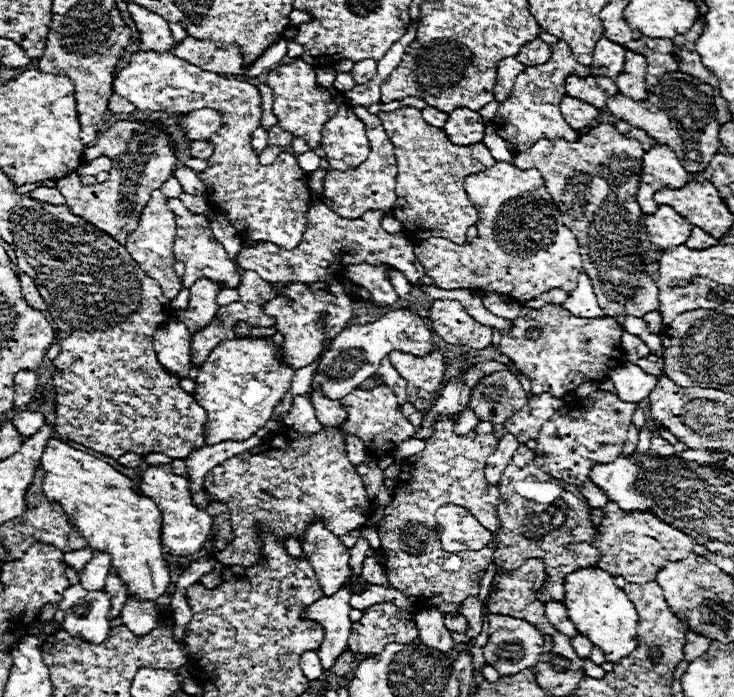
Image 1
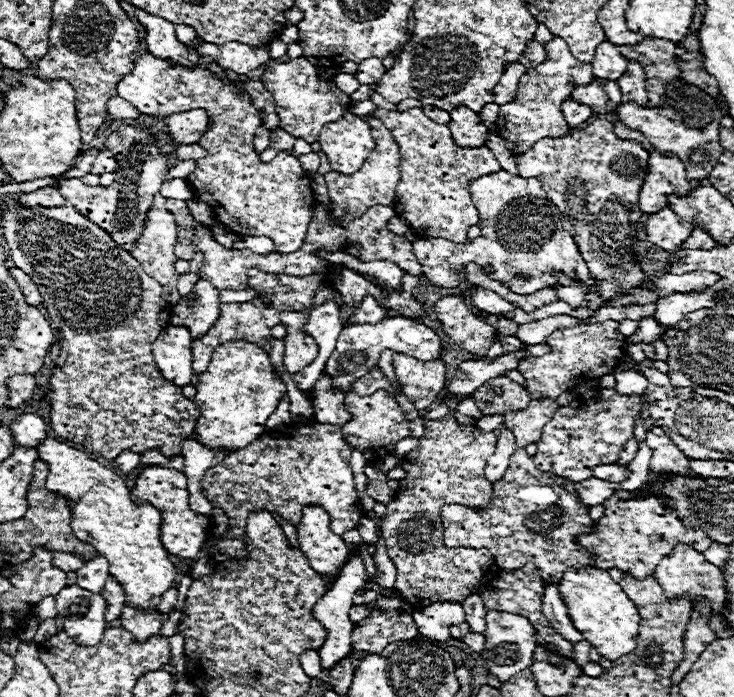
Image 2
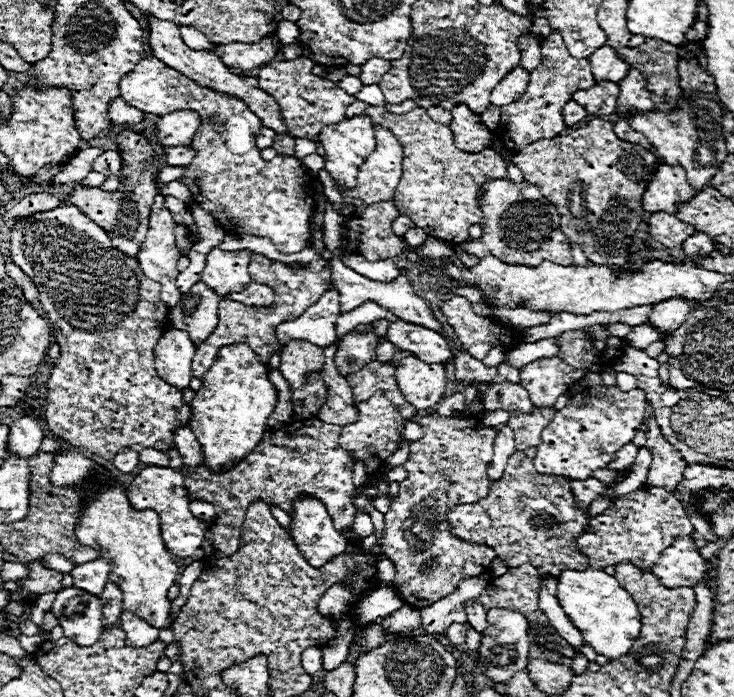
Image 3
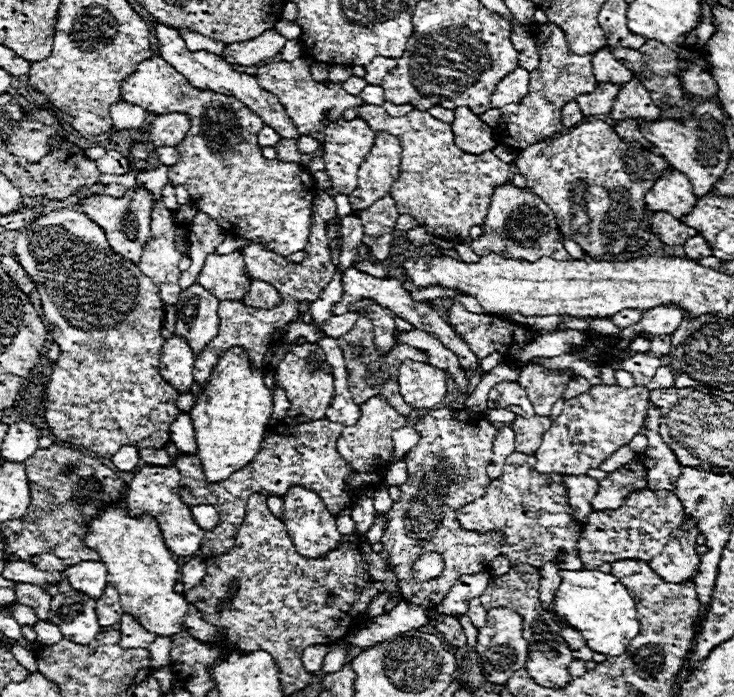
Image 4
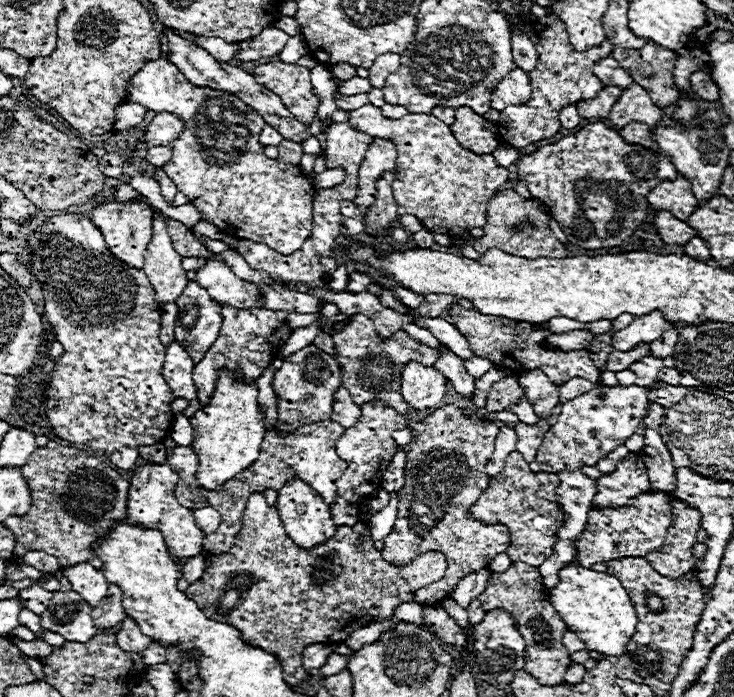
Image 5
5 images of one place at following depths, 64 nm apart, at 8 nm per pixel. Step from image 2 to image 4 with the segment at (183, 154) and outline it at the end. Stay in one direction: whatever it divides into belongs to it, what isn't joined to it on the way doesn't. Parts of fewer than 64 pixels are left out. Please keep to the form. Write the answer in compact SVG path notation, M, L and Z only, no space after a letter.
M160 146L160 148L156 148L156 158L160 160L160 164L172 166L172 164L176 164L180 160L180 154L172 146Z

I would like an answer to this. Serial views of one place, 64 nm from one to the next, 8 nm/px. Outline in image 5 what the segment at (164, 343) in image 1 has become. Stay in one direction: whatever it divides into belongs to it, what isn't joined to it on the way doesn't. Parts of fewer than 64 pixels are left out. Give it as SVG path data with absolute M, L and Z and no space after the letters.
M176 340L170 346L166 346L166 360L164 360L162 376L172 388L172 392L176 392L176 398L186 398L186 400L196 398L192 370L194 370L194 362L184 346L180 346Z

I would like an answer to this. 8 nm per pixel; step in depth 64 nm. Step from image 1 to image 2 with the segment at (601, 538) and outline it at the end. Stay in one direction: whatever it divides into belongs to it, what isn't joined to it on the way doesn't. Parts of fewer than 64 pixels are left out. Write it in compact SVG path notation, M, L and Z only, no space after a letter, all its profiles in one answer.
M608 498L604 502L604 516L594 522L592 534L582 536L580 544L594 552L594 566L596 568L616 568L620 572L628 572L636 580L644 580L652 576L658 562L672 554L678 544L694 544L694 530L682 526L676 512L664 508L664 504L654 498L634 498L622 502L618 498Z

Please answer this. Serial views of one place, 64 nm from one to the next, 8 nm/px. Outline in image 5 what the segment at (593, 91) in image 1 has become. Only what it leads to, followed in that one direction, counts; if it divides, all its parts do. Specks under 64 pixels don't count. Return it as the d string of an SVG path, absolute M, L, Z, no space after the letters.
M604 86L594 98L590 100L580 100L578 112L582 118L608 118L612 104L618 100L622 88L616 86Z

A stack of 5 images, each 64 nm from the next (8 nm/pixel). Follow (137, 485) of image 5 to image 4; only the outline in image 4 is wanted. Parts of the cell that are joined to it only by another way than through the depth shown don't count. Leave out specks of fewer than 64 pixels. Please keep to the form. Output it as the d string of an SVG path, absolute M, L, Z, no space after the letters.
M144 466L136 472L126 490L126 508L130 514L152 514L158 520L168 550L176 556L194 556L200 550L204 530L192 518L188 504L180 500L180 472L174 466Z

